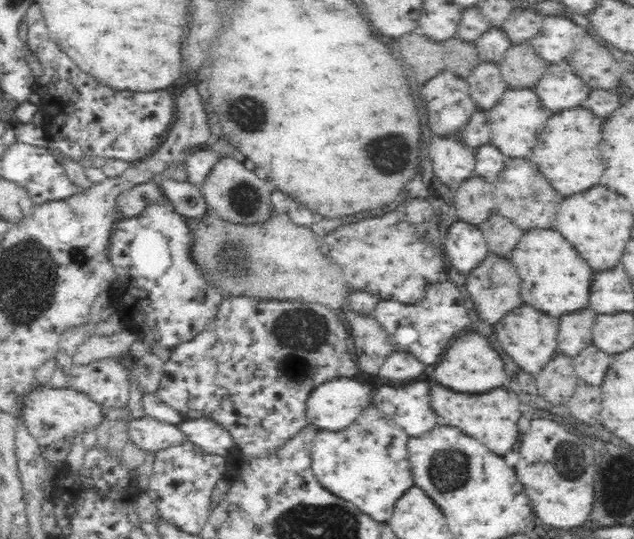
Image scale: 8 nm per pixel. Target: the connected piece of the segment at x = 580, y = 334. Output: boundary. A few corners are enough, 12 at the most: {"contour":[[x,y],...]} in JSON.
{"contour":[[560,317],[558,347],[574,357],[592,343],[591,321]]}

